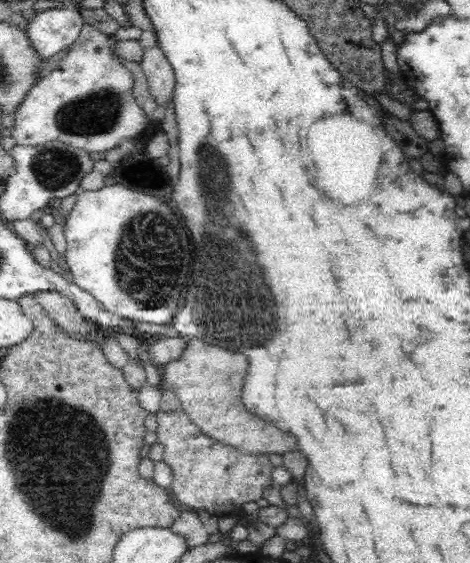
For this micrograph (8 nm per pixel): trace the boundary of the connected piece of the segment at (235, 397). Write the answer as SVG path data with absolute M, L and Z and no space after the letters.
M163 337L163 339L157 340L146 348L151 360L157 366L163 366L160 371L162 386L165 386L167 390L171 390L179 398L182 410L189 416L189 420L199 427L202 434L221 442L223 445L235 447L241 453L249 455L272 453L283 455L297 450L295 437L291 437L289 433L283 433L277 427L261 421L259 417L253 417L243 407L243 403L241 403L241 387L243 387L243 377L247 373L247 357L245 355L219 349L219 347L209 345L197 338L186 339L183 337Z

